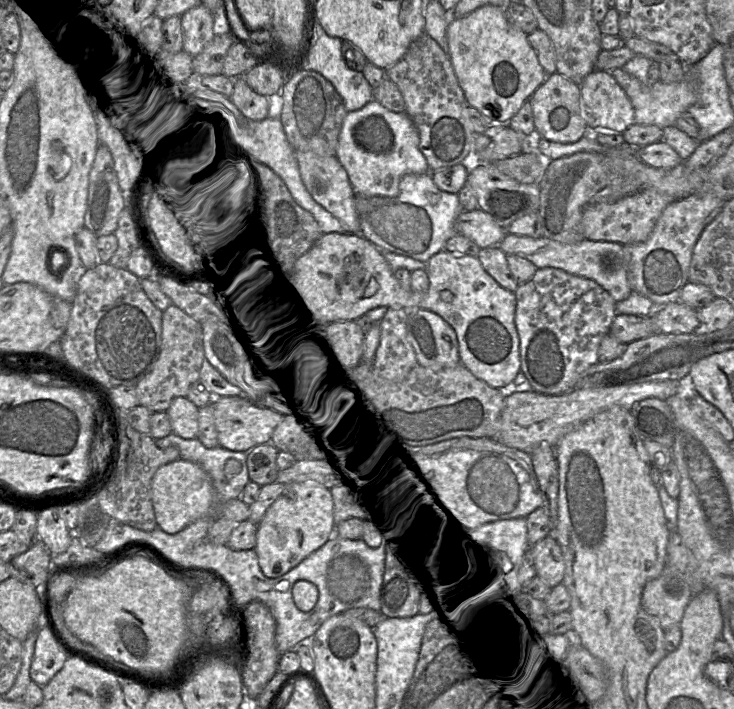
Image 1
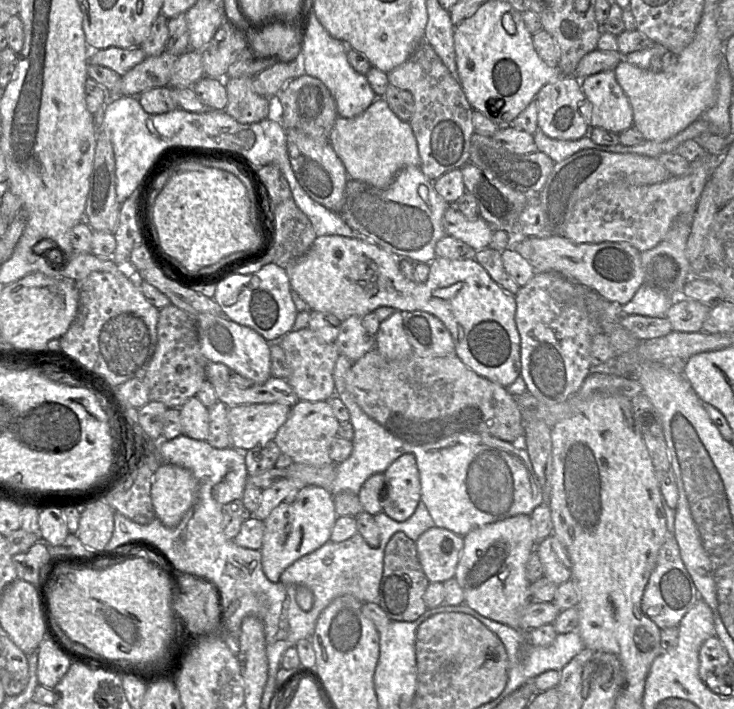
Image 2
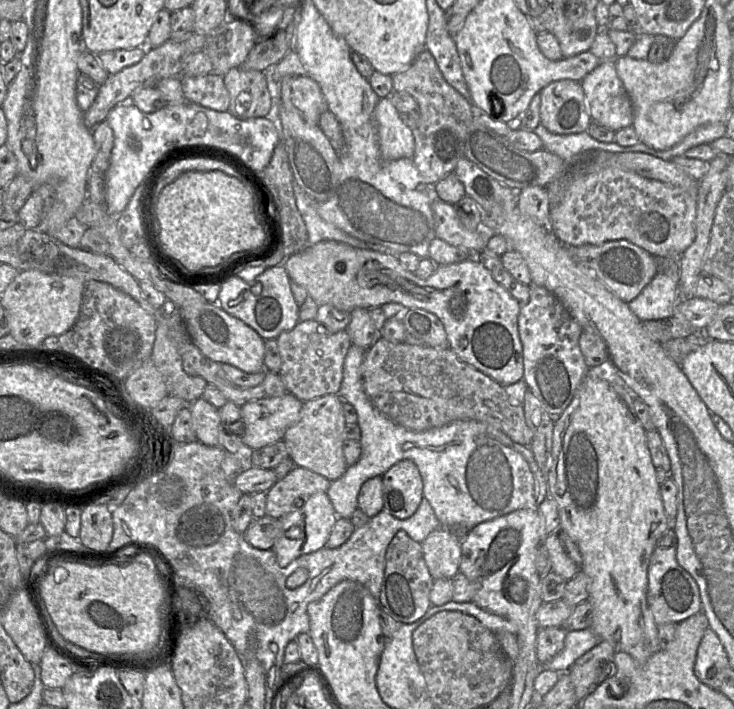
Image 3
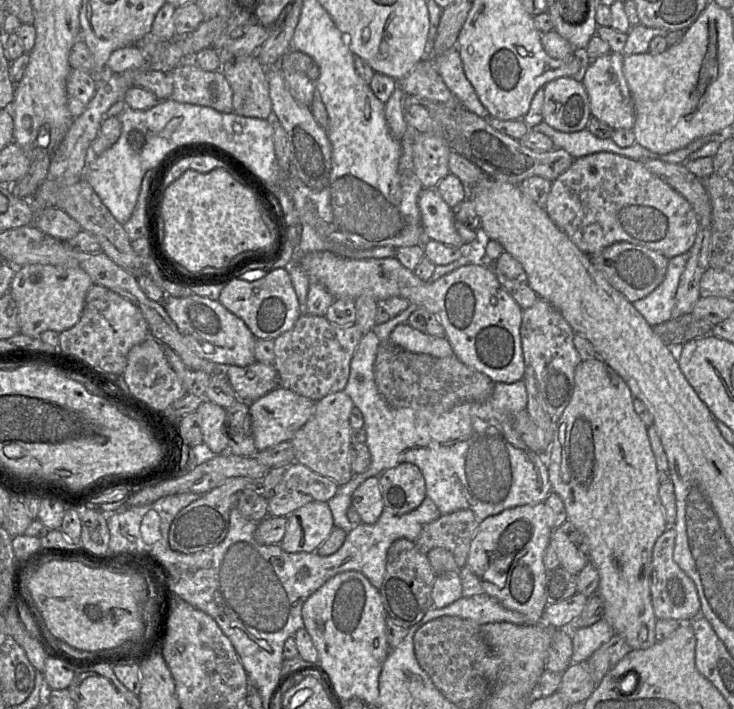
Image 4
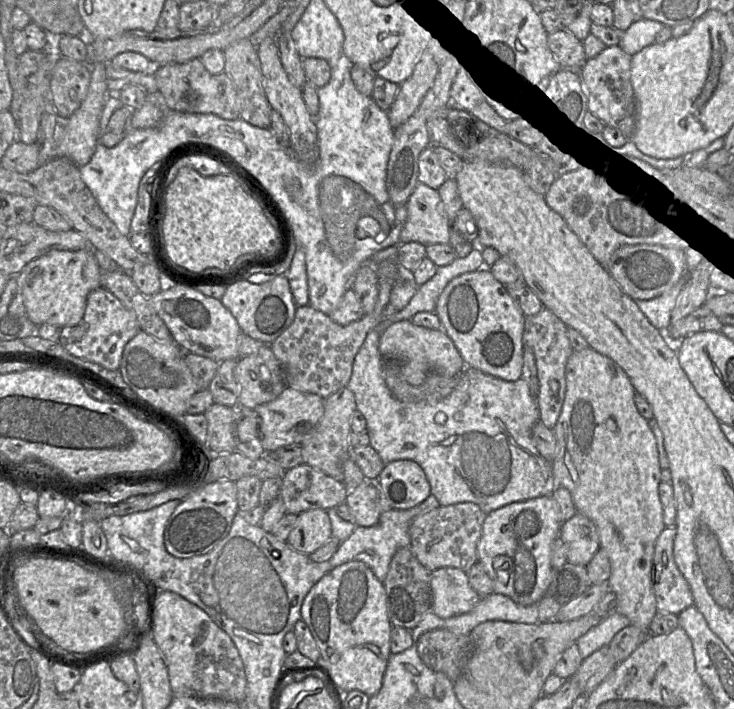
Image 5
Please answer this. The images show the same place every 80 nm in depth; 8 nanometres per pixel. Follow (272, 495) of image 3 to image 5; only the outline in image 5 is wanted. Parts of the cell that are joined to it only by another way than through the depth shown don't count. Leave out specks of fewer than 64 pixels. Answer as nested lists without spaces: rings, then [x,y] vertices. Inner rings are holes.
[[[303,463],[286,471],[279,495],[286,513],[298,515],[311,509],[335,508],[345,502],[348,492],[342,482]]]

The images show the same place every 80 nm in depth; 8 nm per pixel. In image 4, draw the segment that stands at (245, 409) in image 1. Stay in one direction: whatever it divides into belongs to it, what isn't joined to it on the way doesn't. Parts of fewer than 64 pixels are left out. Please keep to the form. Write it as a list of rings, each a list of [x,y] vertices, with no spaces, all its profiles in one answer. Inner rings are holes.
[[[277,386],[274,390],[249,403],[252,436],[257,452],[290,441],[314,412],[315,402],[295,392]]]

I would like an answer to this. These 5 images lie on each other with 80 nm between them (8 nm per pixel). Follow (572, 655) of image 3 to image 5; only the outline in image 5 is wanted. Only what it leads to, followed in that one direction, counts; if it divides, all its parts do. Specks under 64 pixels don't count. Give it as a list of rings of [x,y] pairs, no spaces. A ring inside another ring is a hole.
[[[617,612],[603,618],[598,625],[577,639],[576,644],[581,657],[585,659],[602,646],[608,645],[614,636],[628,625],[629,619]]]

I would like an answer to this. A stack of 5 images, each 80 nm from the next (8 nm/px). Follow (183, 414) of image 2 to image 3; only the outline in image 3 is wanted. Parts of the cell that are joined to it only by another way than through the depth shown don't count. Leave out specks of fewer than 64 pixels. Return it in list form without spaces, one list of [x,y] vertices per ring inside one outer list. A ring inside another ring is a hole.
[[[201,397],[190,404],[190,412],[197,441],[206,446],[219,446],[218,409]]]

